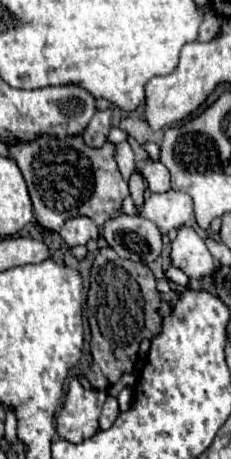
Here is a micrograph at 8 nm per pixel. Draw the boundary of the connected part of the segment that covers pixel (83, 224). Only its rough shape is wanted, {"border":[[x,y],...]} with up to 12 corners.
{"border":[[87,217],[65,221],[59,235],[69,247],[99,239],[99,227]]}

